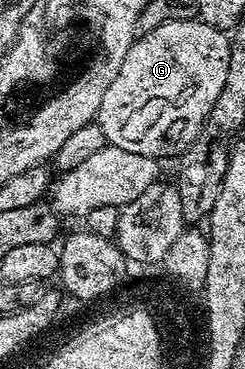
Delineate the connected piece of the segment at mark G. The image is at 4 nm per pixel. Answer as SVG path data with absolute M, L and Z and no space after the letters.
M197 16L161 23L159 28L138 37L127 56L123 56L123 65L115 80L111 80L107 92L103 92L103 104L99 104L95 121L106 143L123 148L123 152L139 152L139 156L151 156L158 160L180 158L205 127L219 92L223 92L229 63L229 39L226 31L217 30Z

